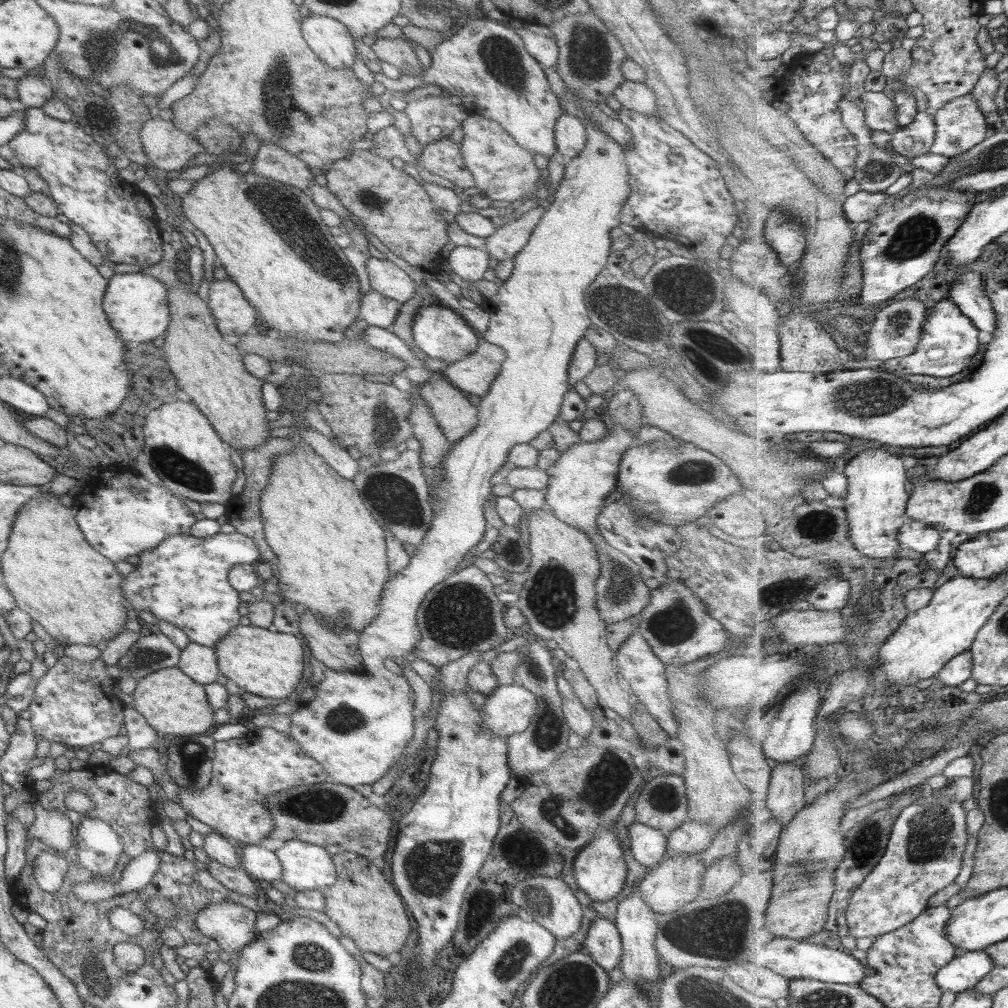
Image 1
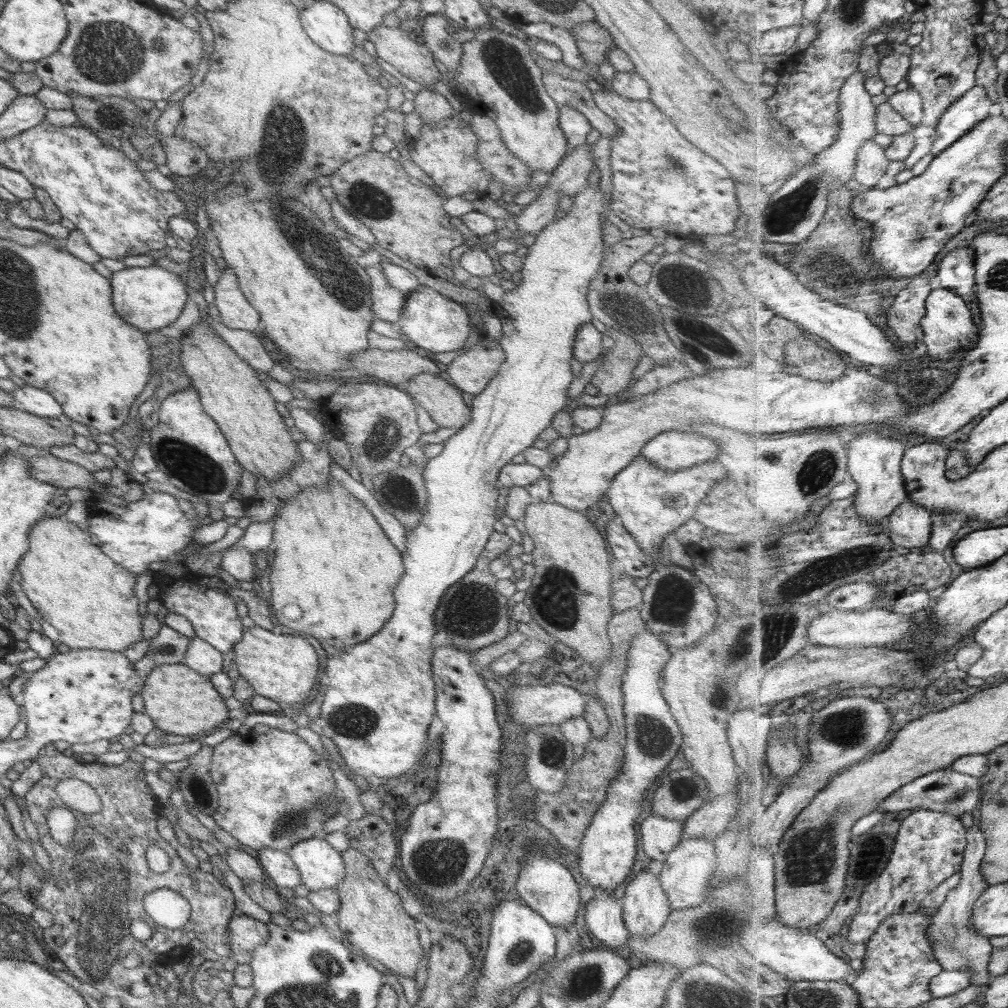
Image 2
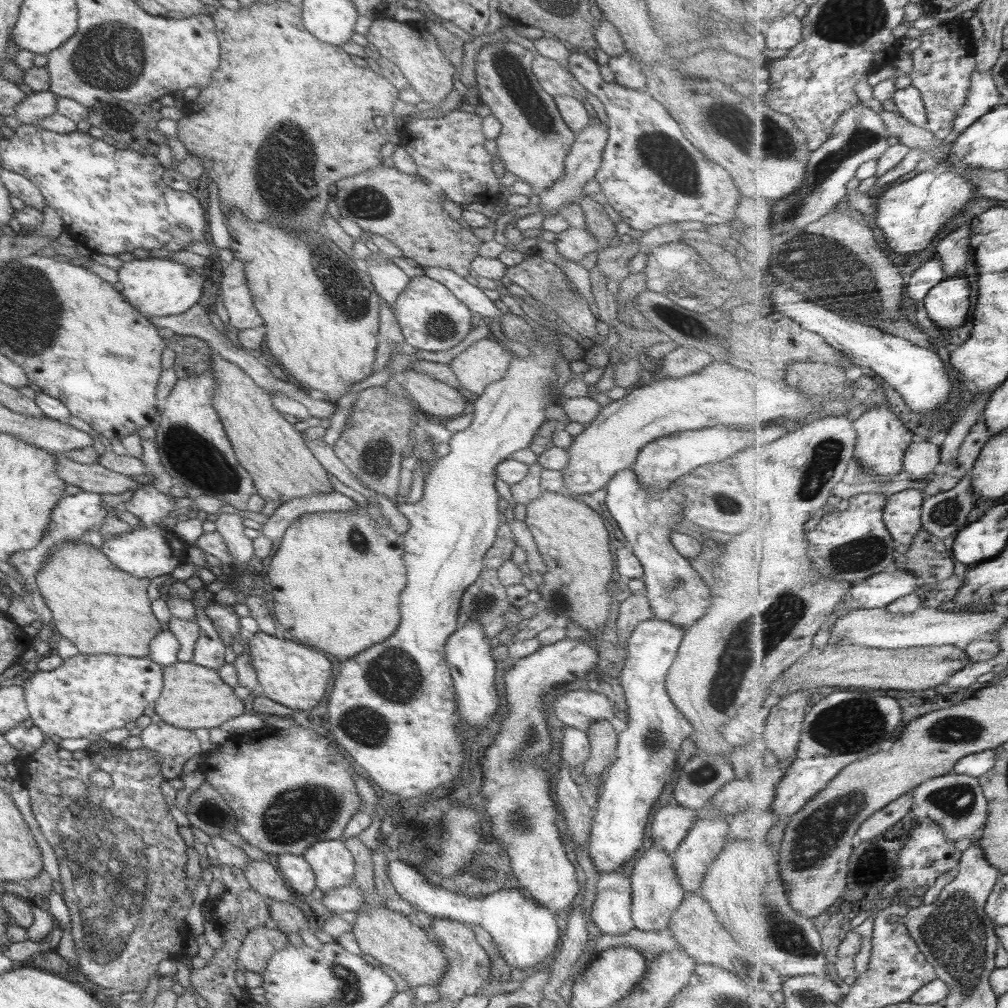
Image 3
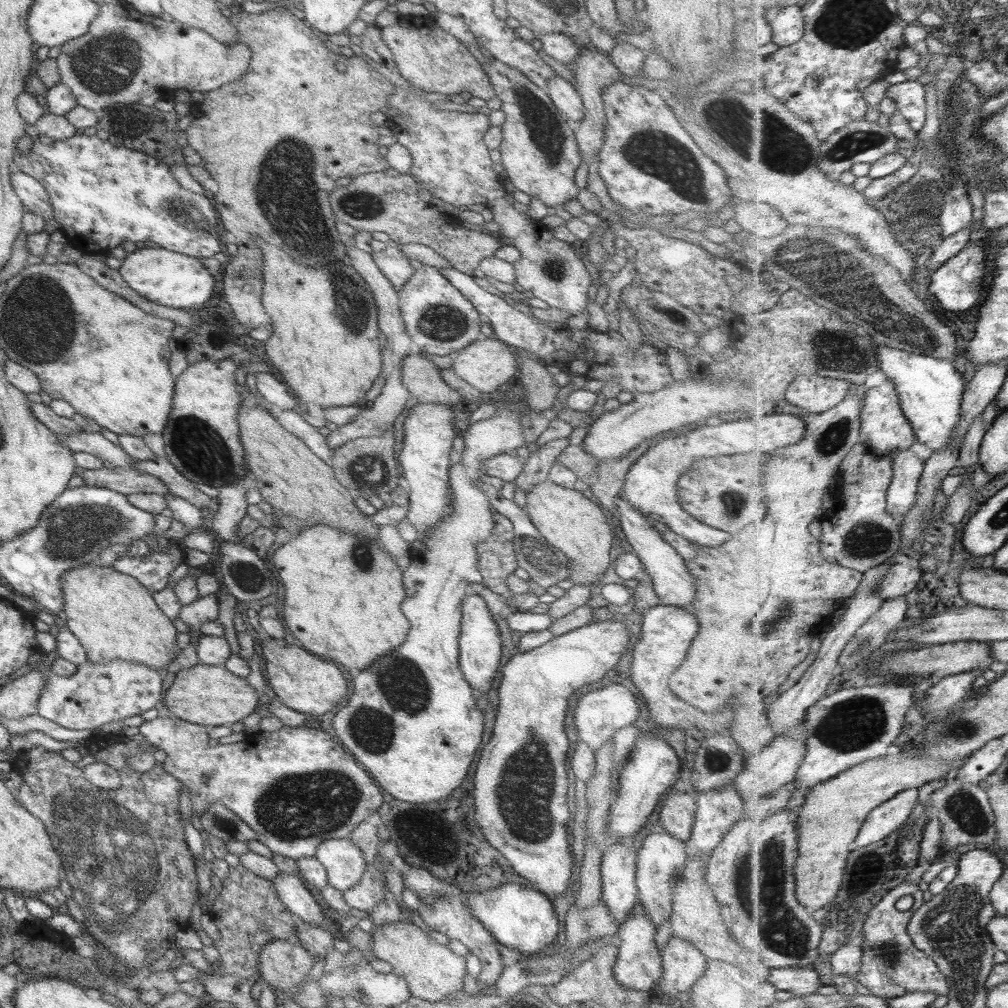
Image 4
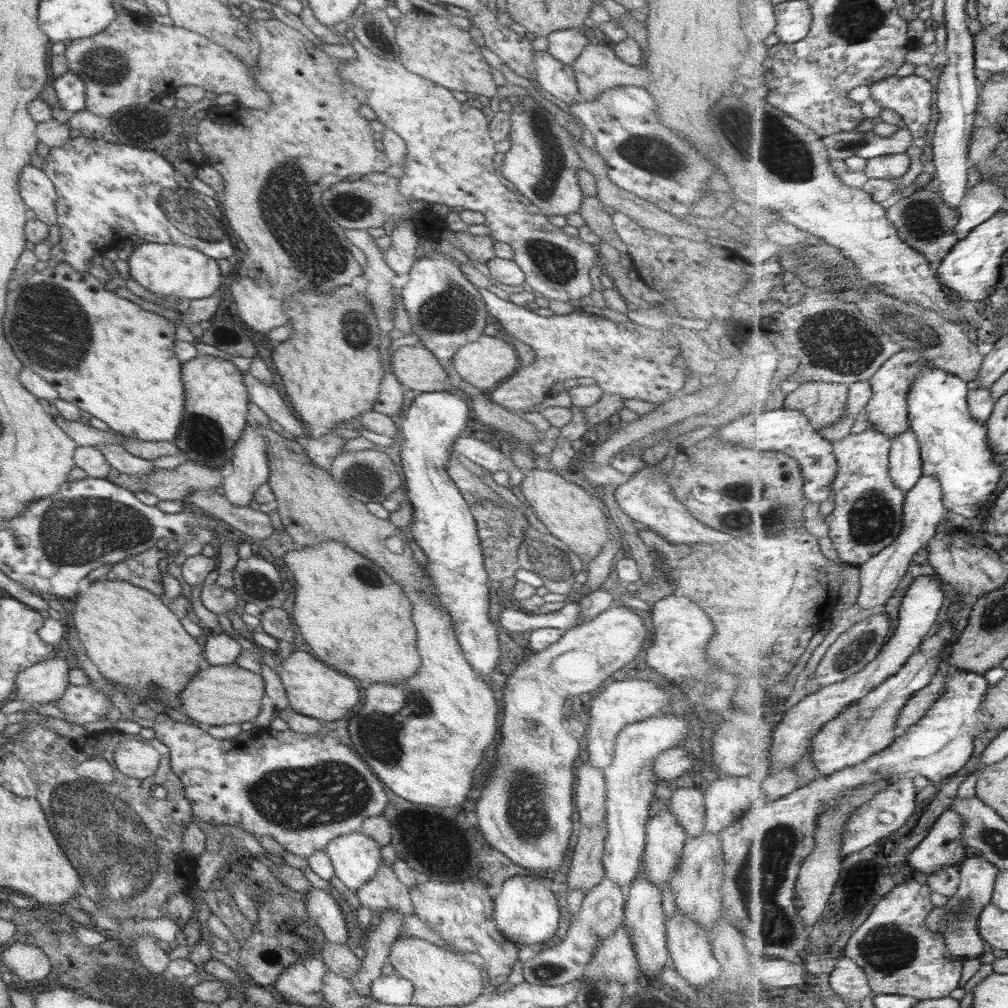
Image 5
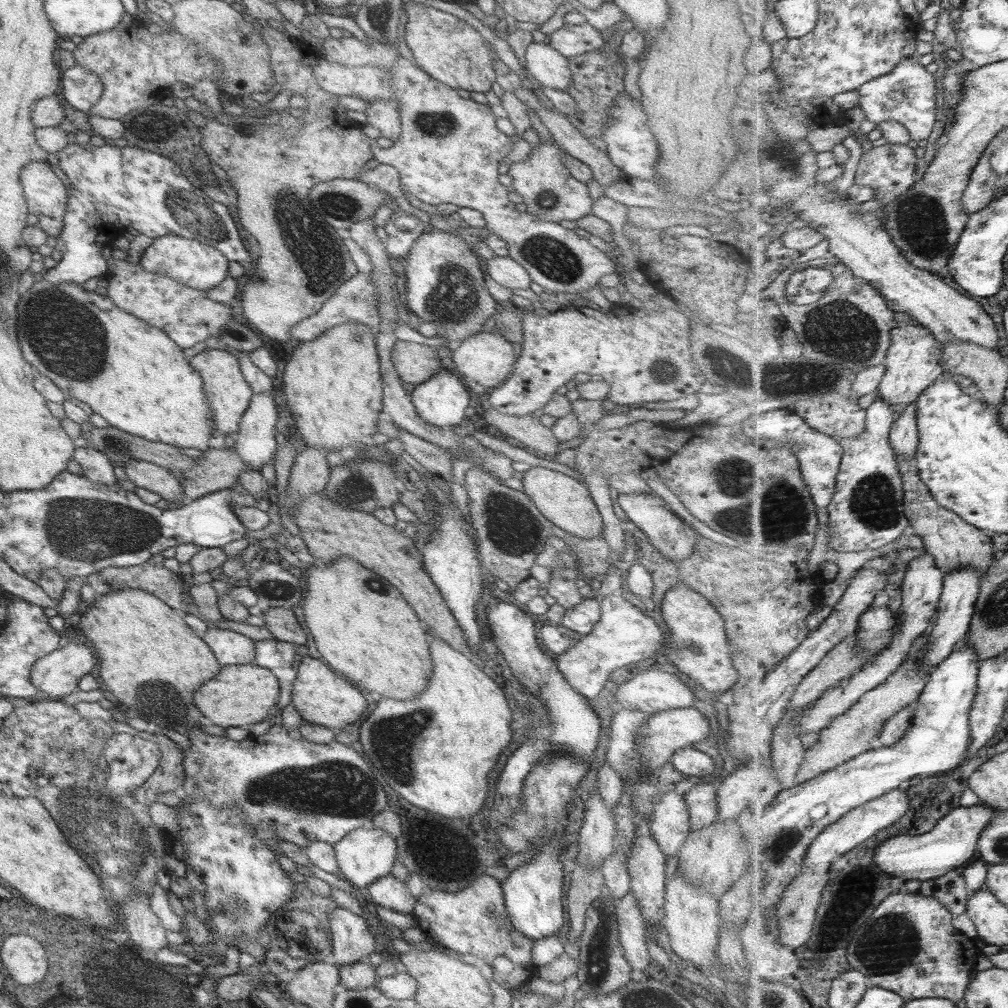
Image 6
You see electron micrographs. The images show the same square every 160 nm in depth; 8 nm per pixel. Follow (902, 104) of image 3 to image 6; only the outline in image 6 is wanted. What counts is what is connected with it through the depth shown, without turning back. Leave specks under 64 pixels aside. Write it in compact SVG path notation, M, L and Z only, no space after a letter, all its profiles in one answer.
M913 57L904 58L893 72L880 76L858 88L859 106L865 118L881 125L888 120L896 120L905 125L915 142L927 140L937 122L937 82L935 76Z

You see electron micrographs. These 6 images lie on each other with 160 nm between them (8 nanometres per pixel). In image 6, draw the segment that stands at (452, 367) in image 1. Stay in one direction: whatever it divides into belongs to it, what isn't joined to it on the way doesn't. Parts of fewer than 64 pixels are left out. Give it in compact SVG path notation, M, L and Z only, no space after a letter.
M482 331L458 342L451 351L451 362L453 362L453 367L455 367L455 374L469 386L473 382L479 386L491 389L501 385L509 377L516 360L513 344L510 344L501 336Z

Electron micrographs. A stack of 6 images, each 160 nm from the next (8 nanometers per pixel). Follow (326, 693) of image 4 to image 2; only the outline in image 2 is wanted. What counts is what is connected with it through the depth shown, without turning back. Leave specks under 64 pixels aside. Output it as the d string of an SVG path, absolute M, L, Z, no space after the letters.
M253 625L242 630L241 638L233 645L231 654L233 655L232 667L236 667L238 676L245 679L254 692L248 703L256 713L276 714L279 713L281 704L305 703L313 686L317 684L317 670L319 670L317 655L303 636L275 629L269 631Z

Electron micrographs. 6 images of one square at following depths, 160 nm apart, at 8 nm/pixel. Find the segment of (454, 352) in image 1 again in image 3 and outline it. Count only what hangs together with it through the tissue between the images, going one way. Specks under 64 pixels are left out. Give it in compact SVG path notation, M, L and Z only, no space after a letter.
M425 275L408 279L391 307L404 343L417 349L417 352L433 354L452 351L472 330L470 310L442 284Z

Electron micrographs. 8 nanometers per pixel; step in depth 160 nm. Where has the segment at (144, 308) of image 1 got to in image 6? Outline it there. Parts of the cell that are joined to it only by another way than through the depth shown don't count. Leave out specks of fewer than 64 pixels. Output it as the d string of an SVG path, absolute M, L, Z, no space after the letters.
M169 235L153 239L143 251L138 263L147 271L162 274L176 283L197 290L211 290L228 274L228 260L208 244L182 236Z

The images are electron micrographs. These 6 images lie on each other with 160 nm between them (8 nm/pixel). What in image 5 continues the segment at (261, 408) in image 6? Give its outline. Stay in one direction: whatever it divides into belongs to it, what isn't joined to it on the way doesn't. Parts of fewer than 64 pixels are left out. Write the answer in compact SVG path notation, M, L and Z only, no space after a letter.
M246 425L232 448L231 474L222 478L223 496L235 506L248 506L252 493L267 481L267 443L255 425Z

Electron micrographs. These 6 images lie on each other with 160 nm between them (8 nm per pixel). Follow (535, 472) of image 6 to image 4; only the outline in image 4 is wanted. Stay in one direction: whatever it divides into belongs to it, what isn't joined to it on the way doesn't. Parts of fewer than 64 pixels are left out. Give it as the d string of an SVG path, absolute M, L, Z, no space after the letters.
M553 482L535 484L526 492L525 514L544 541L560 550L569 562L569 576L574 585L597 584L609 566L609 549L615 545L608 515L582 493Z

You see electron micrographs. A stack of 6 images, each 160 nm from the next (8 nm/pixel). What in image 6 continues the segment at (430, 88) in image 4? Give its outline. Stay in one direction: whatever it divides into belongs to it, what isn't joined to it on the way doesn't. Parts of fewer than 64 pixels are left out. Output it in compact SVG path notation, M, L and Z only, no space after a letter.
M411 1L403 4L402 12L407 17L403 40L425 75L455 91L486 93L490 90L495 78L492 67L495 55L473 27L451 14Z

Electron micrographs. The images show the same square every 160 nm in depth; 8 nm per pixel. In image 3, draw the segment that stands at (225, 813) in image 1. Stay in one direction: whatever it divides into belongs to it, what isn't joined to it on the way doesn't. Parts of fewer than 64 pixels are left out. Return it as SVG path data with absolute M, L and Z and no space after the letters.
M264 724L259 730L253 729L250 733L243 732L232 738L229 737L222 745L217 745L205 752L199 763L199 770L205 776L204 783L213 788L215 792L218 792L219 796L227 803L227 807L231 810L235 821L233 832L236 832L251 847L255 847L271 857L283 854L301 856L301 853L305 853L305 849L313 844L325 840L341 839L345 825L359 811L359 806L361 806L362 802L352 777L354 771L357 773L358 770L345 758L345 754L334 748L332 739L323 732L317 732L313 728L308 729L298 725L291 725L289 728L277 730L274 726Z

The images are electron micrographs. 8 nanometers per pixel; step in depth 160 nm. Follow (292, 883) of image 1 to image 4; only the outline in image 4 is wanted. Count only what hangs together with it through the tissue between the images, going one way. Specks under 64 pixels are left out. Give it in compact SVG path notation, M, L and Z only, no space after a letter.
M347 839L323 840L312 858L323 866L326 884L342 892L355 886L366 868L361 852Z

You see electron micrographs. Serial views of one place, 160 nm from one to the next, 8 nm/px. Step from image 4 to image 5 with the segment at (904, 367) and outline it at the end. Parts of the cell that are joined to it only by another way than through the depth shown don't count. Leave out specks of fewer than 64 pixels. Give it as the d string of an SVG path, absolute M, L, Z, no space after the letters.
M929 365L929 369L925 369L912 385L908 404L911 428L916 432L921 444L924 475L933 475L935 479L941 480L944 505L948 510L964 518L977 518L979 508L987 506L989 498L995 494L1006 468L1001 466L1000 462L993 460L996 452L988 441L988 426L978 421L970 411L969 390L968 382L963 377Z

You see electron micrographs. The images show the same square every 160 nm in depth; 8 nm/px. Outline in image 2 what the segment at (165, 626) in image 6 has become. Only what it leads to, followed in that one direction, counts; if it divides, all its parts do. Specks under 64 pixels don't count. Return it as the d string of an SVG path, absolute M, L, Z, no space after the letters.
M46 516L38 520L27 537L28 549L15 569L21 575L21 590L33 608L58 632L57 642L70 649L95 649L123 652L127 646L142 640L141 620L137 599L133 596L135 577L121 565L115 564L95 546L87 532L68 522L63 516Z

